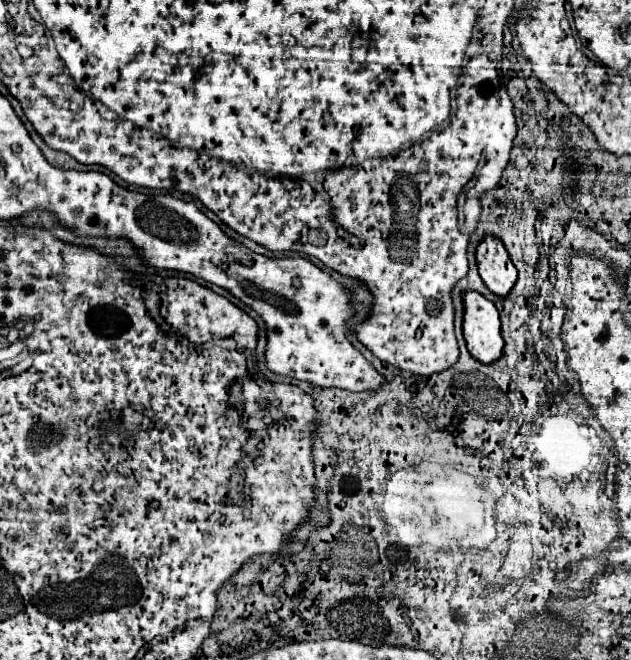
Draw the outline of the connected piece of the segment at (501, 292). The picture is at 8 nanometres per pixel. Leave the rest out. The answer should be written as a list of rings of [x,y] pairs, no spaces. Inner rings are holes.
[[[487,236],[477,248],[477,266],[485,286],[499,298],[509,296],[517,282],[517,268],[513,266],[501,240]]]

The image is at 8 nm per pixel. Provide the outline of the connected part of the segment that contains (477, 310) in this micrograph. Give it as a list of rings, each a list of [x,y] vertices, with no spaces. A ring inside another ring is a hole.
[[[465,292],[465,322],[463,336],[467,340],[467,350],[481,364],[493,364],[503,356],[505,340],[501,336],[499,312],[477,292]]]

